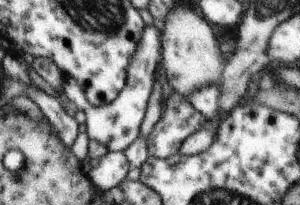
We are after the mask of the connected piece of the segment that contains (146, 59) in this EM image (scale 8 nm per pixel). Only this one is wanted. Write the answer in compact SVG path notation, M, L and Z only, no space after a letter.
M157 22L146 26L142 42L130 64L128 85L111 104L102 107L91 104L86 100L85 92L80 88L78 80L72 76L63 76L63 87L68 99L76 101L77 106L85 112L85 125L89 138L104 144L110 152L125 152L139 138L141 124L143 124L145 114L147 114L147 104L149 104L149 98L151 98L151 92L153 92L153 86L155 86L155 73L159 64L163 61L163 33L163 27Z

